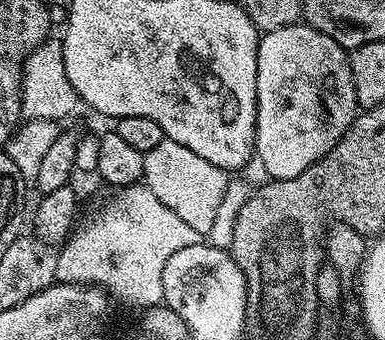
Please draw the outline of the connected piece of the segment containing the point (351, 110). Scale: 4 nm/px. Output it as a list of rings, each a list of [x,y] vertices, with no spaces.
[[[298,22],[291,26],[283,26],[279,30],[271,30],[264,33],[257,42],[257,150],[256,159],[261,159],[261,164],[265,167],[266,177],[269,180],[286,180],[287,178],[295,178],[299,174],[303,174],[303,170],[307,170],[307,166],[311,166],[319,158],[323,158],[323,154],[327,154],[331,150],[331,146],[335,146],[335,142],[339,142],[341,135],[349,129],[349,125],[353,122],[353,117],[358,115],[357,99],[355,98],[355,86],[351,78],[351,66],[346,49],[339,46],[339,42],[335,42],[335,38],[327,38],[327,34],[319,34],[319,30],[315,30],[311,25],[304,22]]]

